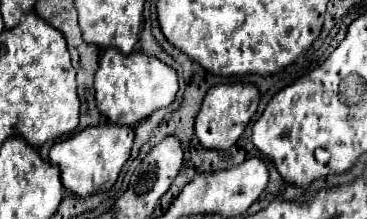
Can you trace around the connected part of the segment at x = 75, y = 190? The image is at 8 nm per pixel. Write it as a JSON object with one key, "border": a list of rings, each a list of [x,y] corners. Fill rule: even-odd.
{"border":[[[101,123],[95,127],[87,127],[65,141],[57,141],[49,151],[49,161],[55,167],[59,167],[63,187],[69,193],[85,199],[95,193],[109,191],[117,183],[117,177],[125,161],[131,157],[131,145],[133,145],[131,127],[115,125],[115,123]]]}

